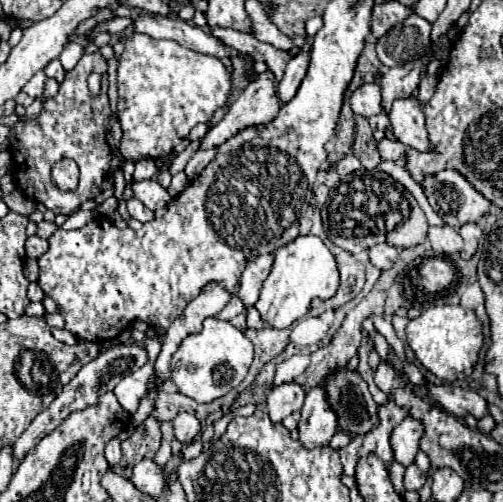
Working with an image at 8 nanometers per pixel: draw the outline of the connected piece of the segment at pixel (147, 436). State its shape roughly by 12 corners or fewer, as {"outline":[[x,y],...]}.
{"outline":[[147,417],[121,443],[111,469],[129,479],[133,465],[153,459],[161,445],[159,421]]}

